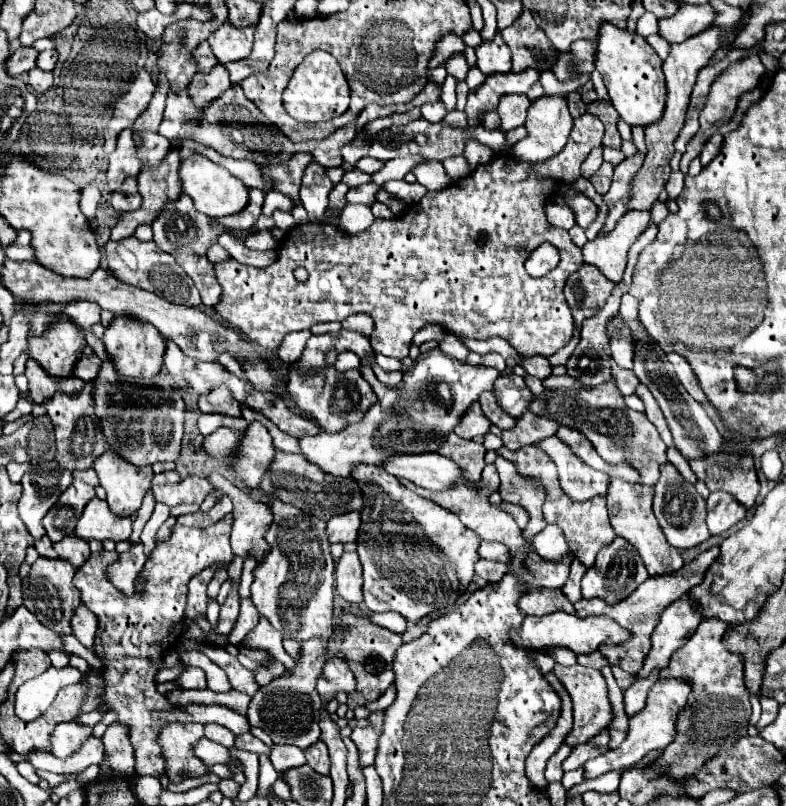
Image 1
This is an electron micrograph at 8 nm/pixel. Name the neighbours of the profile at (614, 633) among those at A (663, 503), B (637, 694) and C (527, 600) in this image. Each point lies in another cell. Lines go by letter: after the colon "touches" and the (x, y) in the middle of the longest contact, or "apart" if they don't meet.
A: apart
B: apart
C: touches (550, 612)

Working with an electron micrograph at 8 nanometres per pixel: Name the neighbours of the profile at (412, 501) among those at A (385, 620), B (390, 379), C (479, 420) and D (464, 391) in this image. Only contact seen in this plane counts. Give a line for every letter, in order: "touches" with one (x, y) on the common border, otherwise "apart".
A: touches (388, 611)
B: apart
C: apart
D: touches (363, 463)

